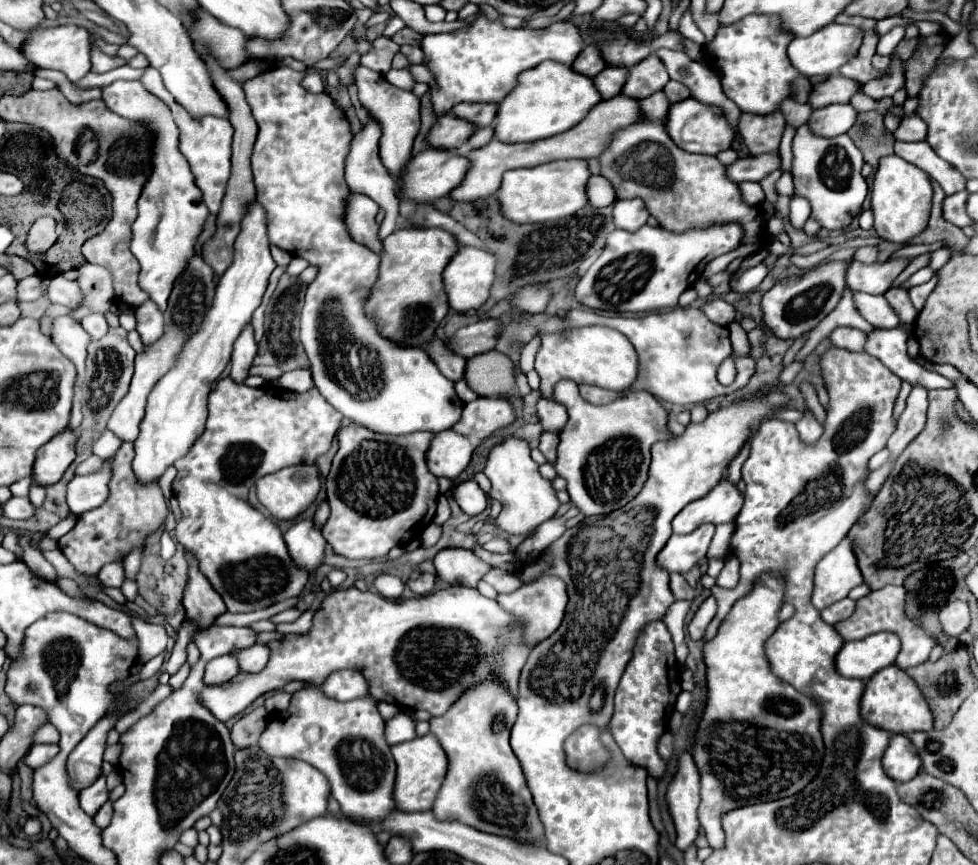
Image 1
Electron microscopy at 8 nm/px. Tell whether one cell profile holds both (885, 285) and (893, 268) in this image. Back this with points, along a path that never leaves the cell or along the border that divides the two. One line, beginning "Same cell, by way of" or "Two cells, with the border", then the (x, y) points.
Same cell, by way of (889, 277)

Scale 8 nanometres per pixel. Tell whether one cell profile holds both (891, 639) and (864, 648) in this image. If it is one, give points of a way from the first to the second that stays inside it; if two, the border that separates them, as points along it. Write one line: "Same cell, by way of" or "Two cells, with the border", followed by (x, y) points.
Same cell, by way of (889, 647)

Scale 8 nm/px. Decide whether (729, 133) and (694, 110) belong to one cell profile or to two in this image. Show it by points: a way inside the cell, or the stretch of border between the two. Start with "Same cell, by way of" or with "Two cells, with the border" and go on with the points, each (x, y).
Same cell, by way of (706, 111)

